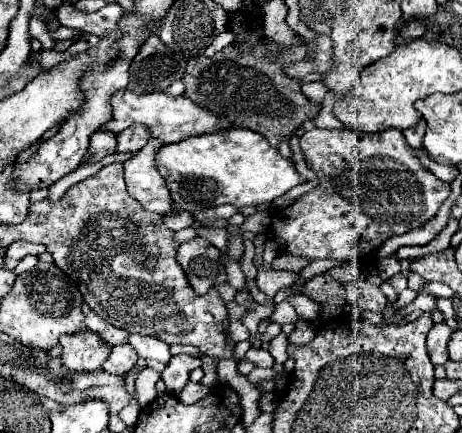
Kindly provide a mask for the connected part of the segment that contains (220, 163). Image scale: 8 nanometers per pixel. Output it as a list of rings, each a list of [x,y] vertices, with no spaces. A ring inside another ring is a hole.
[[[231,127],[221,133],[205,133],[161,147],[155,155],[155,163],[169,171],[165,183],[173,201],[177,201],[185,211],[217,207],[223,203],[237,207],[265,205],[305,181],[291,159],[271,147],[263,135],[243,127]]]

